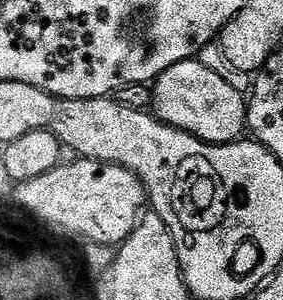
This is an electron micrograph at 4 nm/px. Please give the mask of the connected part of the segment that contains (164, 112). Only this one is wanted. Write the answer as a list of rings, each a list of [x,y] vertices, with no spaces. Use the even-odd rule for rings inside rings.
[[[202,60],[182,61],[166,69],[153,82],[153,113],[166,125],[191,133],[197,140],[209,145],[228,145],[230,141],[240,140],[247,129],[247,101],[240,90],[234,89],[217,71],[205,67]]]

